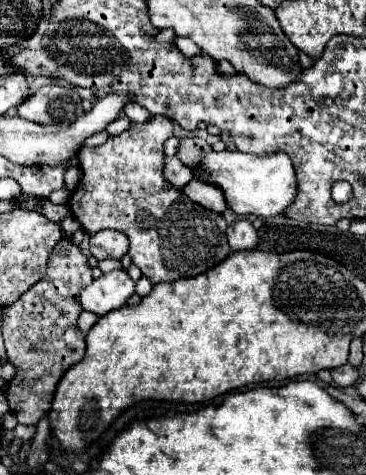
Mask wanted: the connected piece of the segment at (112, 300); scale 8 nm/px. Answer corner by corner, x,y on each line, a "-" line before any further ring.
114,269
94,279
88,287
80,291
82,309
96,315
106,315
108,311
120,309
134,293
134,281
124,269

